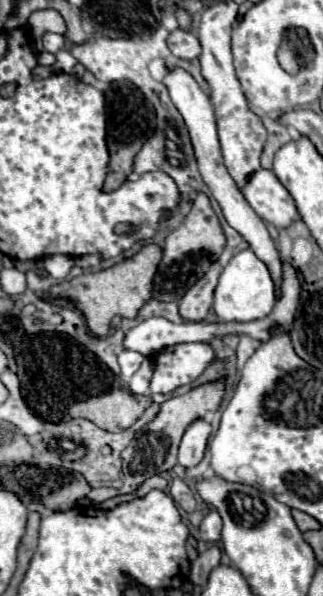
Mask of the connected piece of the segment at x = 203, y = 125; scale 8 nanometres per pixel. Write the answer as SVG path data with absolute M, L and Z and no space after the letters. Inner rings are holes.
M183 68L169 70L169 74L165 78L165 86L169 88L171 100L173 100L175 108L179 110L179 114L183 116L183 120L189 128L195 158L197 158L197 166L199 166L199 174L201 174L203 182L209 186L211 194L219 202L219 206L223 210L223 216L229 222L229 226L235 228L243 236L243 240L249 244L249 248L255 252L255 256L267 266L267 270L269 270L269 274L275 282L275 298L279 300L281 298L281 256L279 256L279 250L275 248L275 242L271 240L265 222L255 214L255 210L249 206L249 202L245 200L245 196L241 194L241 190L237 188L237 184L233 182L229 172L225 170L221 150L219 150L217 122L215 122L215 114L213 114L213 106L209 102L209 96L199 88L199 84L193 80L193 76L189 72L185 72Z

